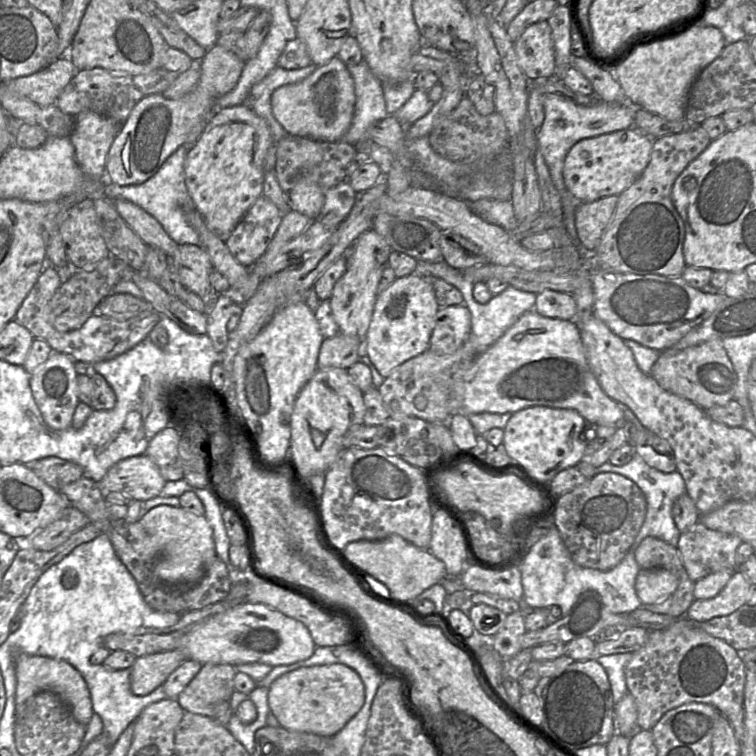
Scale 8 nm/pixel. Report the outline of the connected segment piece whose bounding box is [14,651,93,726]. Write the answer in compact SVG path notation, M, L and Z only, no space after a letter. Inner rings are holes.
M22 651L14 652L14 663L15 663L15 675L16 675L16 691L15 691L15 705L16 715L17 708L25 703L29 698L36 695L39 692L48 691L58 695L69 707L73 717L77 722L85 726L91 721L93 715L93 705L89 688L80 674L71 664L63 660L57 660L44 656L33 656Z

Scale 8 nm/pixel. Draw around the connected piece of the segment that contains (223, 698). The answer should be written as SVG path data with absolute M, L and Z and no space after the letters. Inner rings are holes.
M203 664L176 699L185 712L216 719L230 707L236 673L229 664Z

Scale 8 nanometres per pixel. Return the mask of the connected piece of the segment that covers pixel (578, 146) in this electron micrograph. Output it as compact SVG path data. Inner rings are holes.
M628 128L578 141L564 160L563 177L567 192L577 202L593 202L620 195L647 167L653 140L638 129Z

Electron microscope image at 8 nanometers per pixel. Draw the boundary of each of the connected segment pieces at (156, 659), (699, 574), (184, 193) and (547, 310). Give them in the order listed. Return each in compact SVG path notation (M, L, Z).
M172 650L138 657L131 666L130 686L137 696L146 696L161 685L186 659L182 650Z
M697 522L681 533L677 549L688 577L697 581L709 574L737 571L736 552L742 540Z
M180 146L161 166L158 172L139 185L120 186L114 183L104 187L103 195L113 201L123 199L132 202L152 215L162 225L167 234L178 244L200 245L197 232L187 221L187 214L196 210L196 206L189 195L185 182L185 160L187 149Z
M545 290L538 293L534 309L542 316L573 321L577 312L572 294Z

